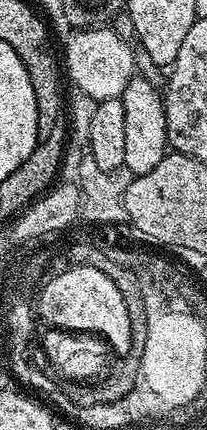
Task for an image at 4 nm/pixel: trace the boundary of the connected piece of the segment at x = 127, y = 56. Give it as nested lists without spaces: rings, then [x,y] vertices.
[[[110,26],[80,28],[69,34],[71,36],[66,40],[64,68],[67,73],[70,71],[70,80],[78,87],[77,91],[96,101],[119,99],[128,82],[136,76],[134,52],[126,45],[129,43],[115,34]]]

